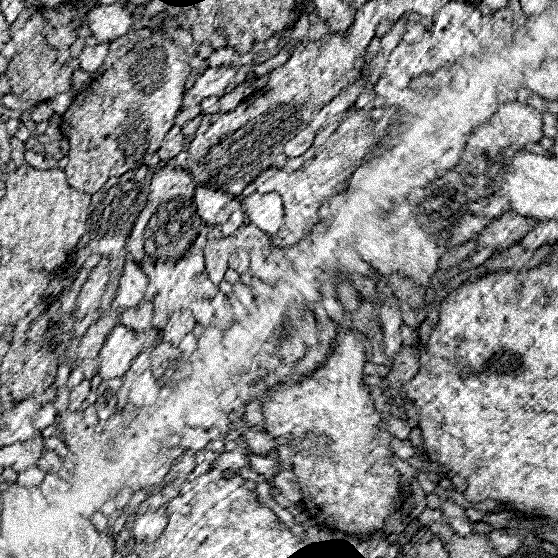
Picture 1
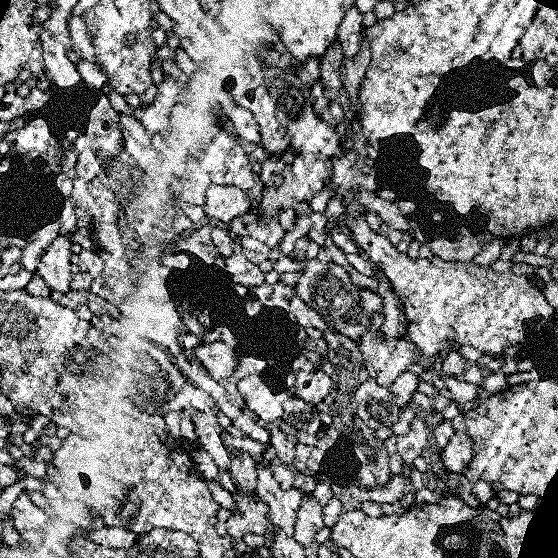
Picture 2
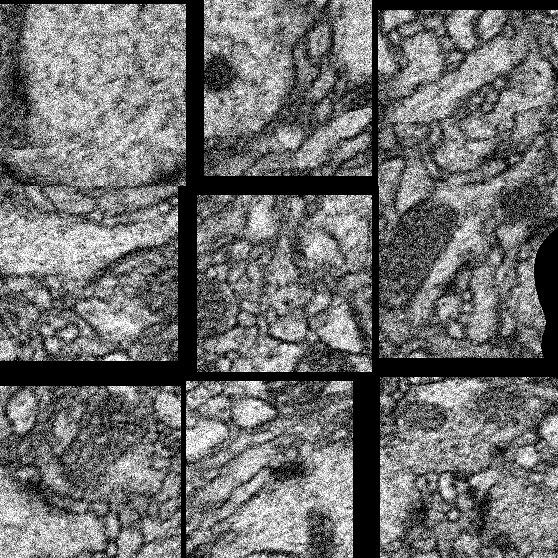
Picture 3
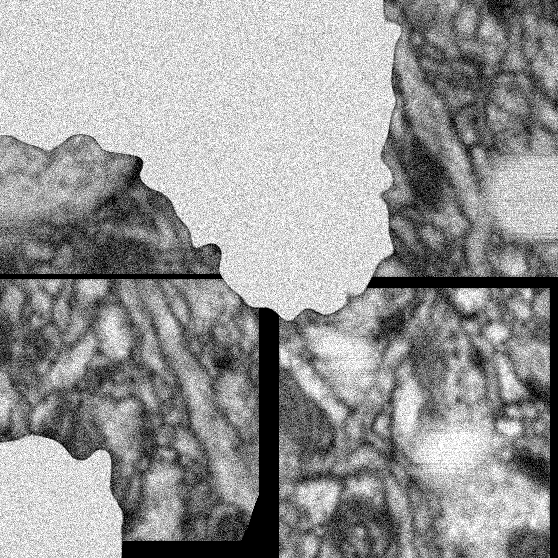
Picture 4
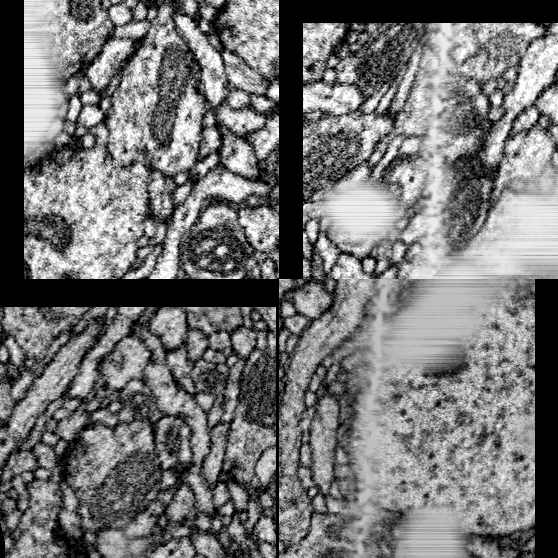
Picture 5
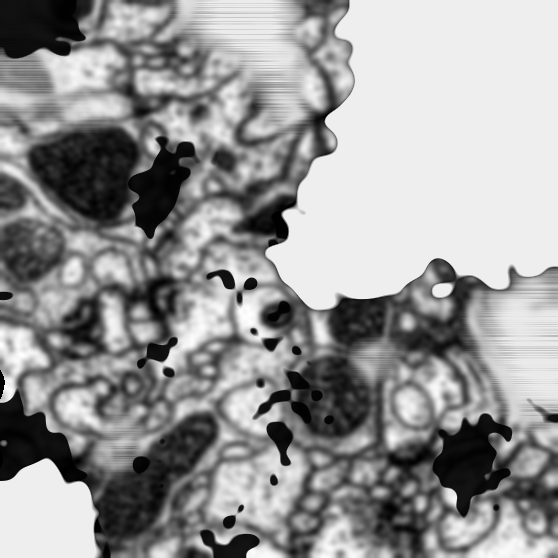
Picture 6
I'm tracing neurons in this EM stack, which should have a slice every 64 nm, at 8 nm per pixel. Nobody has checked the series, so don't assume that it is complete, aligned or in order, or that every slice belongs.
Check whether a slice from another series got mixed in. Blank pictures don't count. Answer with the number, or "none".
6

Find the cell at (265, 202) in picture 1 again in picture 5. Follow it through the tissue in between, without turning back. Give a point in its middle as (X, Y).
(347, 276)

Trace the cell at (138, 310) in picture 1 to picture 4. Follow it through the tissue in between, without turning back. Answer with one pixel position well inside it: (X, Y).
(81, 319)

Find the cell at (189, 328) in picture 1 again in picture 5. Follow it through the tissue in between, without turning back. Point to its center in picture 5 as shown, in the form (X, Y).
(217, 341)

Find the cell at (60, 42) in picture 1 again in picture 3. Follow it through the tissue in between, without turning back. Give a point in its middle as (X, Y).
(552, 480)

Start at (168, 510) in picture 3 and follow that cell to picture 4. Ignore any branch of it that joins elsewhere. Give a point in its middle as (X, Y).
(164, 391)

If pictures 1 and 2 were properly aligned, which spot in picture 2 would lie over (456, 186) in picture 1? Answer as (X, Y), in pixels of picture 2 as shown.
(283, 84)

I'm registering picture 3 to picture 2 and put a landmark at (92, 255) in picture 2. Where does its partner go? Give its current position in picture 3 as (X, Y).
(452, 296)

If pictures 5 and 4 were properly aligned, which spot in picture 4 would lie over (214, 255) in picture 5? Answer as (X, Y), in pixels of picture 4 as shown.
(366, 538)

